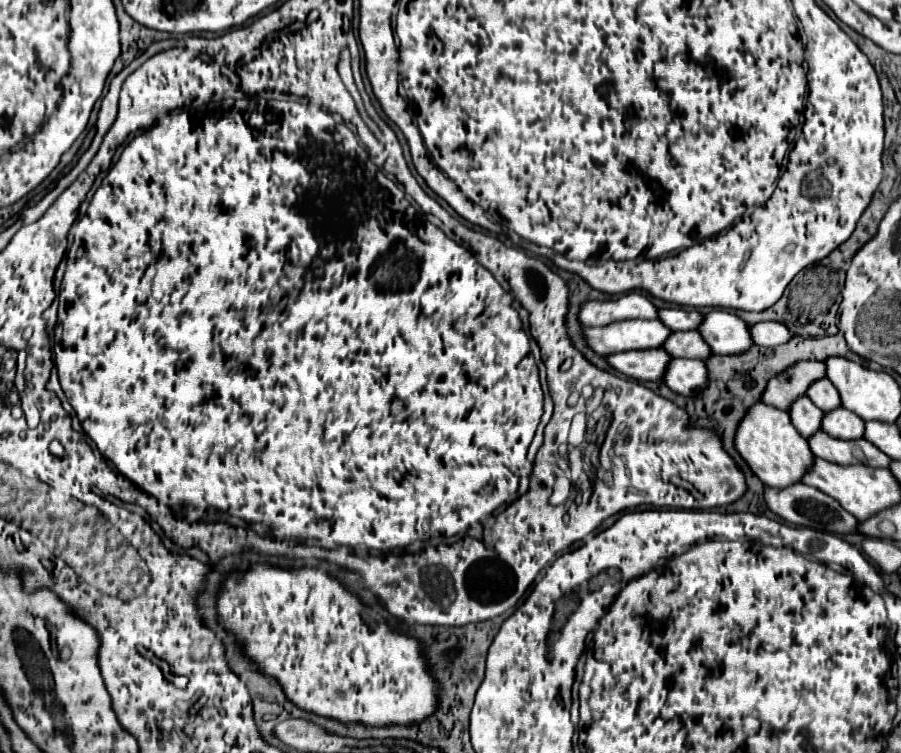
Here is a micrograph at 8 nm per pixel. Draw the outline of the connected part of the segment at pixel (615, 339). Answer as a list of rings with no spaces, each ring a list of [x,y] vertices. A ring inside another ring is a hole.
[[[620,320],[602,328],[592,328],[596,354],[616,354],[624,350],[658,348],[670,336],[660,320]]]

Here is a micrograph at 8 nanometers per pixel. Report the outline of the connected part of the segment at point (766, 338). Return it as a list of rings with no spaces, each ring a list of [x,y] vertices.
[[[758,322],[750,326],[750,336],[756,346],[772,348],[784,344],[784,340],[790,340],[792,334],[782,322]]]

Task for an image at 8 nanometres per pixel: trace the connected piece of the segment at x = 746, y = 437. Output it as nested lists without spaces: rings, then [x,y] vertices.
[[[754,404],[748,408],[746,416],[740,420],[734,436],[734,446],[744,458],[748,468],[766,484],[766,486],[788,486],[800,482],[800,476],[806,472],[806,466],[812,464],[814,456],[808,448],[806,438],[802,438],[790,422],[788,412],[772,408],[768,404]]]

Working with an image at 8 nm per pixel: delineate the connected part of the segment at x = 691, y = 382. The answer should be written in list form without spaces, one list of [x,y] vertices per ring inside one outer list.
[[[672,358],[664,372],[662,382],[676,394],[692,396],[702,390],[708,382],[708,372],[702,360],[680,360]]]

